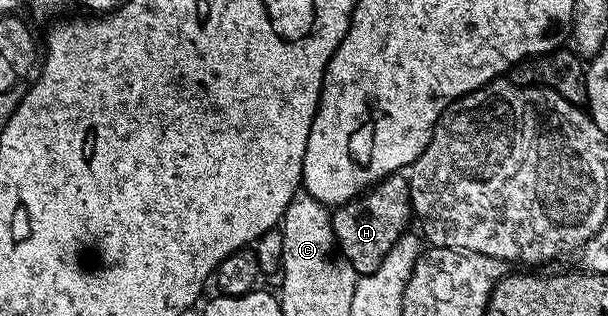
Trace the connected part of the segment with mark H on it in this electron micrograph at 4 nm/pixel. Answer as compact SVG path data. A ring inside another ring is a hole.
M408 174L389 175L381 182L374 183L372 187L368 188L367 194L362 193L356 199L352 199L351 202L336 208L332 212L331 218L333 221L333 236L337 240L339 250L346 261L353 266L358 276L372 273L373 270L379 268L380 263L387 256L391 247L399 241L401 235L410 230L409 219L411 223L414 214Z

